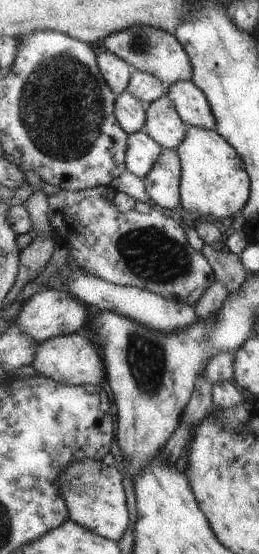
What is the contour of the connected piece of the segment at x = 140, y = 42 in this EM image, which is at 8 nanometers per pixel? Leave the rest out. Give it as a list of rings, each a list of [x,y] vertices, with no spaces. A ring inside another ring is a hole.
[[[136,25],[132,28],[118,31],[105,39],[107,50],[123,58],[128,64],[135,66],[138,71],[144,71],[161,78],[167,85],[178,81],[193,80],[193,61],[186,52],[185,46],[176,35],[151,27]]]

